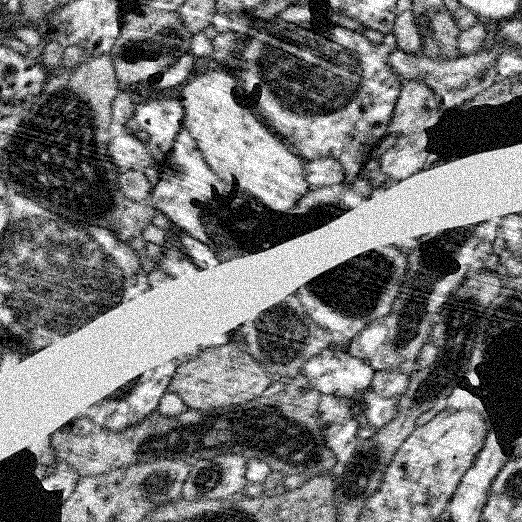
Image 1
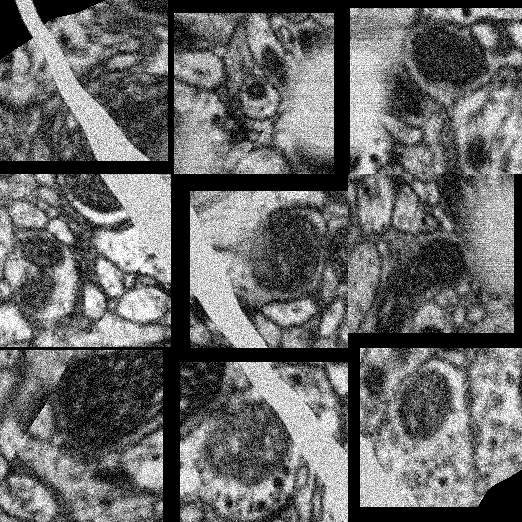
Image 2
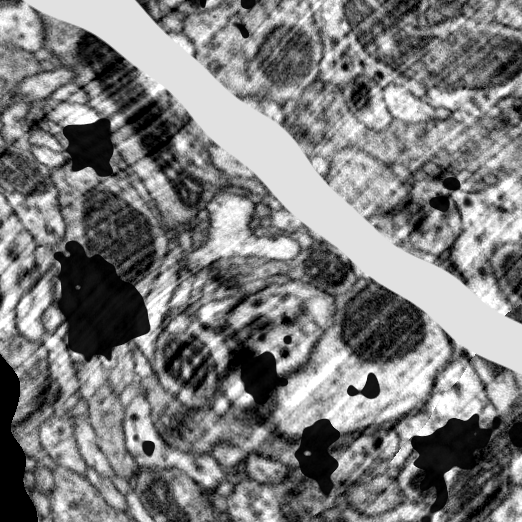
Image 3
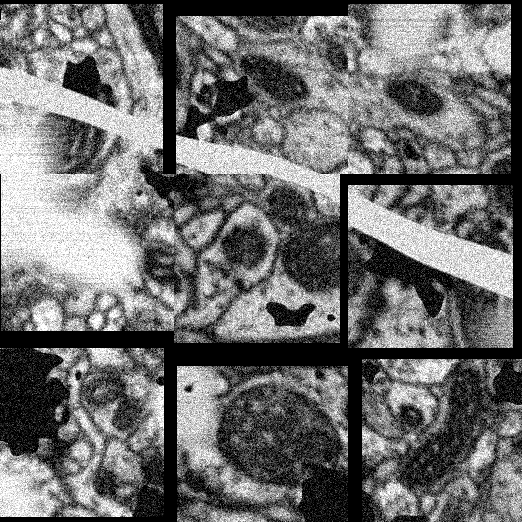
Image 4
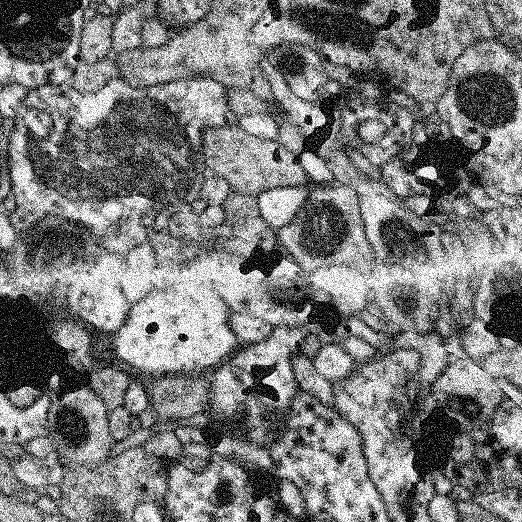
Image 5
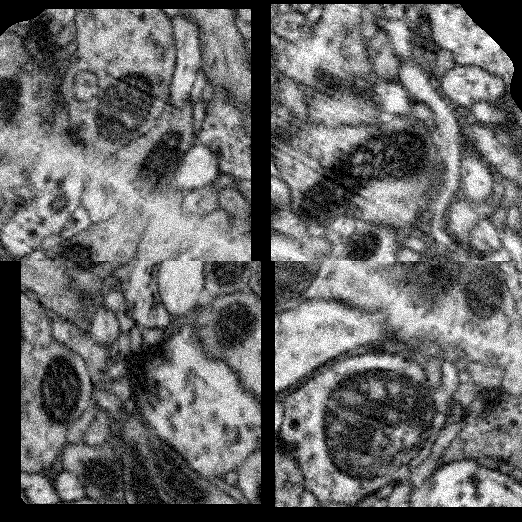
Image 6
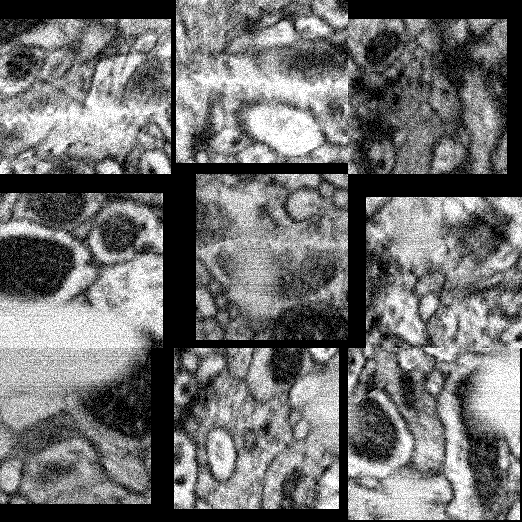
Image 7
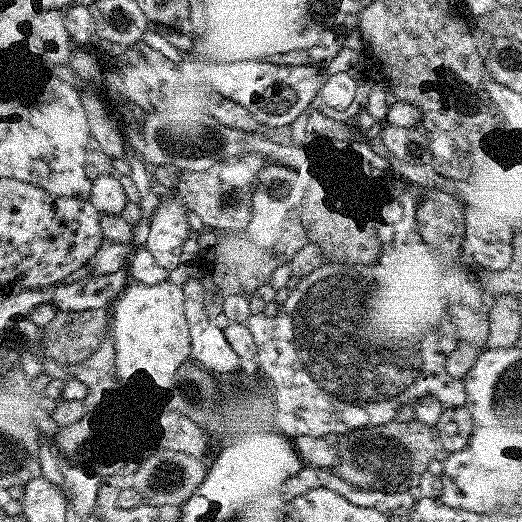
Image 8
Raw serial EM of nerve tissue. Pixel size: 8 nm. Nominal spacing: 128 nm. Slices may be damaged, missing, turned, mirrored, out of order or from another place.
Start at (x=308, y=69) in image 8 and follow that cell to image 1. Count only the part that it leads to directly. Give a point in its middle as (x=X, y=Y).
(x=333, y=371)

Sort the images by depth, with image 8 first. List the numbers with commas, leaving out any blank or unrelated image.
8, 5, 7, 1, 2, 6, 4, 3

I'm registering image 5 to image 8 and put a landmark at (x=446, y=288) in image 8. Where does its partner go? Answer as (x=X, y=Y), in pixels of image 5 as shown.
(x=151, y=71)

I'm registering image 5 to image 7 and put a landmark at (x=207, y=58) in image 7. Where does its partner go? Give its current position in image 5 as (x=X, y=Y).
(x=427, y=107)

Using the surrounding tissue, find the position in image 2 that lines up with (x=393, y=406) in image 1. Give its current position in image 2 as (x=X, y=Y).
(x=435, y=175)

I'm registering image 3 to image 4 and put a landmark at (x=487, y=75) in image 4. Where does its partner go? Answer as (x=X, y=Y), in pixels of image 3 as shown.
(x=509, y=110)

